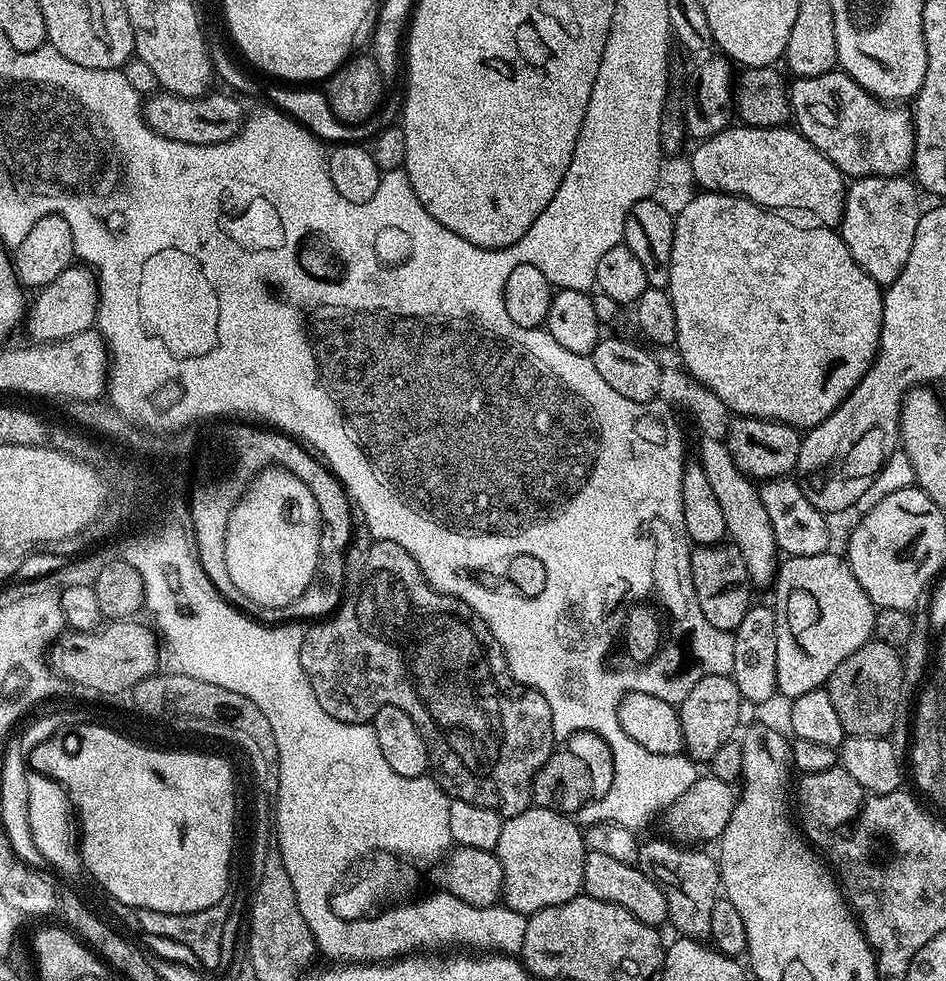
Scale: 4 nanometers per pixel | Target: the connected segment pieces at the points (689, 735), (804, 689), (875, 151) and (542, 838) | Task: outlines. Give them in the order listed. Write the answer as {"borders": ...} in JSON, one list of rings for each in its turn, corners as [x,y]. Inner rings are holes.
{"borders":[[[[717,674],[702,678],[702,682],[698,682],[698,686],[694,686],[694,690],[690,690],[690,694],[686,694],[686,698],[678,704],[684,752],[697,762],[708,762],[720,746],[736,736],[736,727],[740,724],[740,707],[740,691],[731,675]]],[[[829,550],[809,556],[789,556],[777,567],[774,589],[776,588],[776,633],[778,634],[778,682],[777,693],[782,697],[795,698],[810,694],[810,690],[824,688],[828,677],[854,650],[873,639],[875,630],[876,605],[862,590],[858,578],[850,570],[843,555],[835,556]]],[[[843,70],[793,79],[788,102],[792,105],[795,127],[845,177],[898,176],[912,168],[916,137],[912,112],[904,109],[907,107],[889,106],[877,100]]],[[[529,806],[522,814],[504,820],[502,835],[494,851],[504,871],[502,900],[510,910],[531,914],[562,902],[570,902],[581,895],[586,836],[571,815]]]]}

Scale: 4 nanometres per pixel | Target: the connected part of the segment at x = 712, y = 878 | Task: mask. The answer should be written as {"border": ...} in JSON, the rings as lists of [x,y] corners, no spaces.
{"border":[[[671,838],[664,840],[645,839],[638,850],[636,867],[646,874],[666,894],[668,920],[677,928],[681,937],[707,941],[712,935],[710,917],[714,902],[722,892],[720,882],[720,865],[717,857],[708,852],[699,852],[696,846],[681,846]]]}

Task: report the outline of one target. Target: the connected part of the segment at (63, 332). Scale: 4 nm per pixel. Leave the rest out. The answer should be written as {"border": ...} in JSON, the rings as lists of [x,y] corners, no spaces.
{"border":[[[87,266],[67,268],[54,282],[35,293],[36,301],[31,301],[26,312],[26,328],[36,342],[65,340],[74,334],[89,331],[96,322],[96,307],[100,304],[100,290],[96,283],[96,273]]]}

